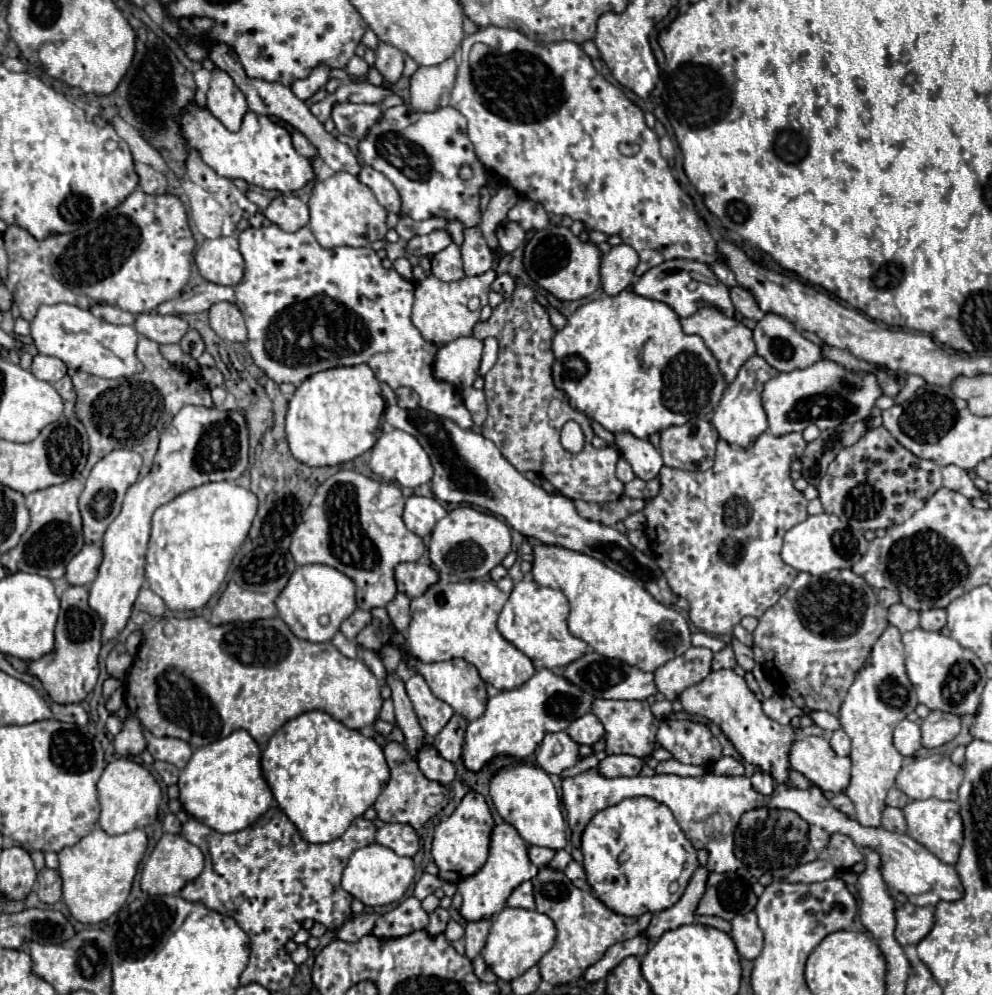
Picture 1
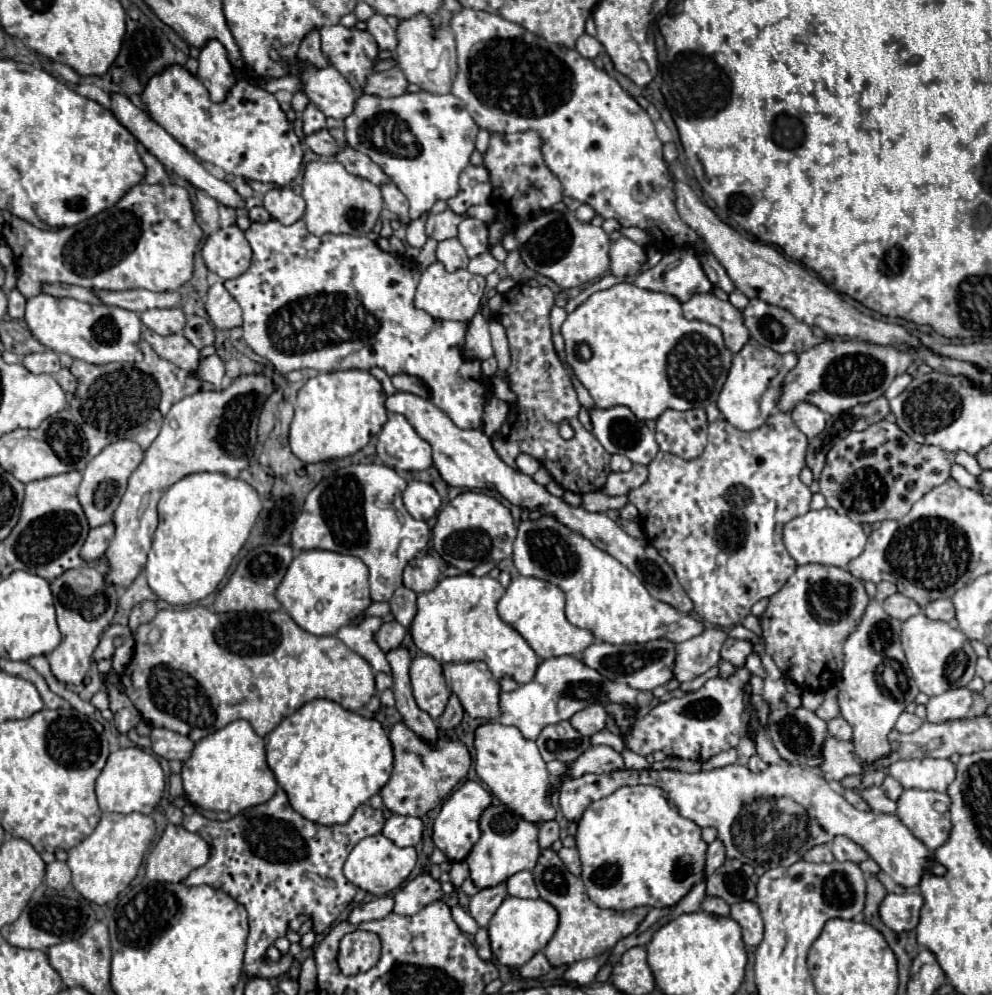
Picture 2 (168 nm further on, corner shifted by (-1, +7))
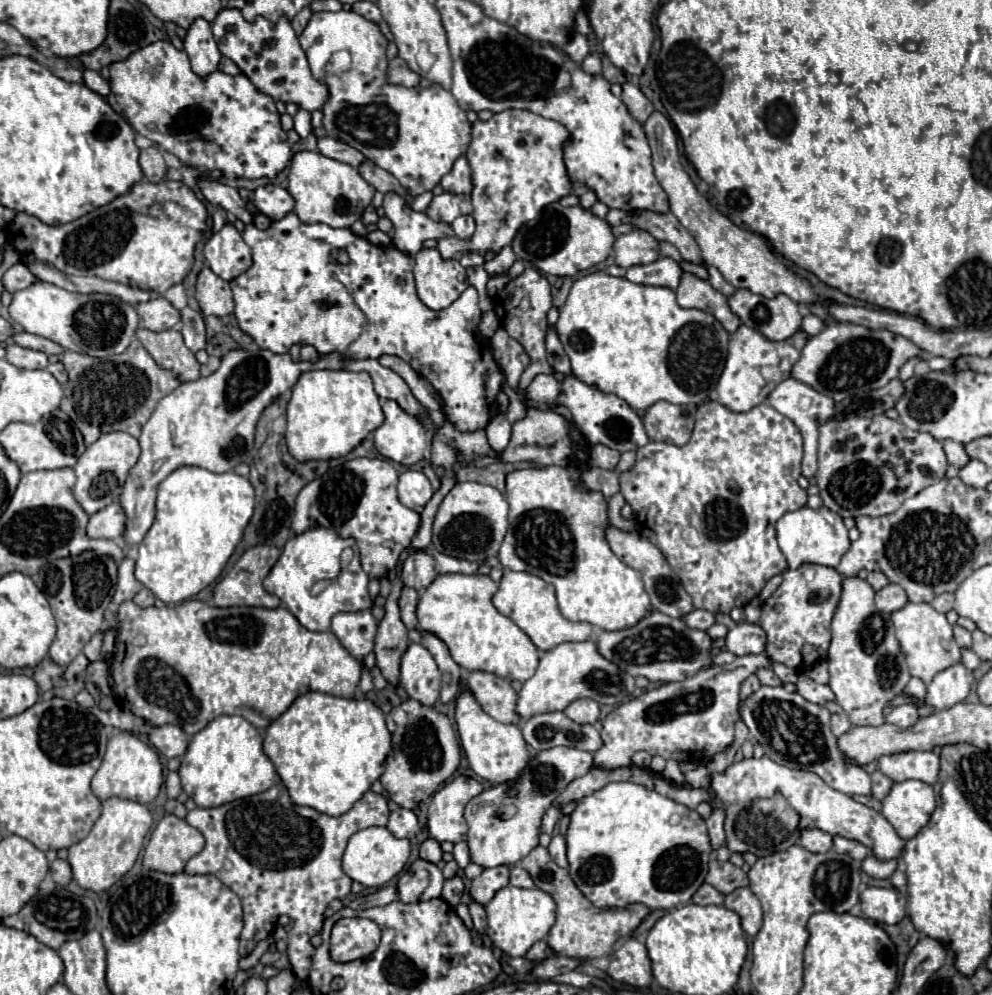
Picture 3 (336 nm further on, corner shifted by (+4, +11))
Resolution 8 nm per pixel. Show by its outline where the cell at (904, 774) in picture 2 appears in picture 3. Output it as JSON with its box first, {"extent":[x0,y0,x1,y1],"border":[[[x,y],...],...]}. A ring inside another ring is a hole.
{"extent":[878,752,940,784],"border":[[[900,752],[878,758],[878,770],[894,782],[910,778],[934,784],[940,772],[940,758],[936,752]]]}

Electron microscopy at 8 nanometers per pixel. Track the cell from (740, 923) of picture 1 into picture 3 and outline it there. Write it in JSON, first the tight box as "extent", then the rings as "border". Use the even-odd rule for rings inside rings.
{"extent":[724,888,762,936],"border":[[[738,888],[730,892],[724,900],[724,906],[742,918],[742,928],[748,936],[756,936],[762,926],[762,908],[750,888]]]}

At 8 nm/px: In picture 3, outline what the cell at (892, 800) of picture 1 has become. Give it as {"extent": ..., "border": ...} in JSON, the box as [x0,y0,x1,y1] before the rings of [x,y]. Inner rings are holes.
{"extent":[870,770,894,800],"border":[[[874,770],[870,774],[870,778],[872,778],[872,796],[878,800],[884,800],[894,782],[888,776],[884,776],[880,770]]]}

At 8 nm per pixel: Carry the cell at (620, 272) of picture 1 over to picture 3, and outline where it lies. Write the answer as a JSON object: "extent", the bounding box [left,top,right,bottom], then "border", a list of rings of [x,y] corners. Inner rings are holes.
{"extent":[614,230,660,268],"border":[[[632,230],[622,234],[614,244],[616,264],[622,268],[630,268],[634,264],[650,264],[658,260],[658,246],[660,242],[646,230]]]}

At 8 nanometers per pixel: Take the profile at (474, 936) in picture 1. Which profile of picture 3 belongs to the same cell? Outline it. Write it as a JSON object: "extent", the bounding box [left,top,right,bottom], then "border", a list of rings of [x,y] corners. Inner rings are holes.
{"extent":[470,866,510,904],"border":[[[496,866],[496,868],[484,868],[484,872],[472,880],[470,884],[470,896],[480,902],[486,904],[492,900],[492,896],[508,886],[508,876],[510,876],[510,866]]]}

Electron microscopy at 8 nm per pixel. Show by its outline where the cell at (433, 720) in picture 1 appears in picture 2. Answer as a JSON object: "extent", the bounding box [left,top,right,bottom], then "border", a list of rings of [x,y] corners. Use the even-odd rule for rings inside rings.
{"extent":[411,656,449,720],"border":[[[417,656],[411,662],[411,686],[415,702],[421,710],[425,710],[433,720],[437,720],[447,702],[449,702],[449,688],[443,678],[443,666],[431,656]]]}

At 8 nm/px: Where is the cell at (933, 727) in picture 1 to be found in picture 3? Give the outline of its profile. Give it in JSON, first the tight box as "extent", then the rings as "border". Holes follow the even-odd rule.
{"extent":[926,662,974,710],"border":[[[956,662],[956,666],[950,666],[948,670],[936,674],[936,678],[928,686],[926,702],[934,710],[950,708],[970,694],[972,680],[974,680],[972,672],[962,662]]]}

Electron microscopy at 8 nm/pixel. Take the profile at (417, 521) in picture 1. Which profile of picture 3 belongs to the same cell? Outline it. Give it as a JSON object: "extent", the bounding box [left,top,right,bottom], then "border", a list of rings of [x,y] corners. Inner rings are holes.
{"extent":[398,470,434,512],"border":[[[406,470],[400,474],[398,484],[398,500],[408,506],[414,512],[422,512],[426,502],[432,498],[434,490],[428,482],[428,478],[418,470]]]}

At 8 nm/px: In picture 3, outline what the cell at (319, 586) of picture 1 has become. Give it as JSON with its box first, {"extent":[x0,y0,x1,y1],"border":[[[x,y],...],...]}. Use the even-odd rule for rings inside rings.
{"extent":[264,526,372,632],"border":[[[312,526],[304,534],[296,534],[286,542],[276,566],[272,566],[268,578],[264,580],[264,588],[278,596],[304,628],[314,632],[328,630],[332,616],[338,612],[358,612],[372,606],[372,598],[368,594],[368,574],[360,566],[356,540],[340,538],[334,530],[324,526]],[[344,548],[354,550],[354,558],[348,568],[340,566],[340,554]]]}

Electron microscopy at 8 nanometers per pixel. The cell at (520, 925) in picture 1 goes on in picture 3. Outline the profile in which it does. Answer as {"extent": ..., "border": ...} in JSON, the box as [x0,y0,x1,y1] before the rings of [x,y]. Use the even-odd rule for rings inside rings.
{"extent":[486,886,556,956],"border":[[[506,886],[494,894],[494,898],[486,904],[486,914],[488,914],[488,928],[486,934],[498,946],[502,952],[508,956],[524,956],[530,946],[550,932],[554,926],[554,914],[556,914],[556,902],[552,900],[550,894],[542,892],[540,888],[516,888],[516,886]]]}

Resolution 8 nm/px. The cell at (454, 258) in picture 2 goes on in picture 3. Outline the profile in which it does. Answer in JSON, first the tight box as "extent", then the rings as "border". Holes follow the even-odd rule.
{"extent":[438,110,572,260],"border":[[[502,110],[500,114],[494,114],[490,120],[476,120],[472,124],[472,142],[466,152],[466,158],[470,162],[472,170],[472,198],[473,213],[476,231],[469,240],[452,238],[440,238],[438,240],[438,252],[444,258],[460,260],[464,252],[472,250],[472,242],[482,242],[482,254],[486,252],[500,252],[504,246],[508,246],[518,232],[518,228],[530,220],[534,220],[544,206],[550,202],[558,202],[560,198],[568,196],[572,190],[572,182],[568,178],[564,160],[562,160],[562,146],[570,140],[568,130],[556,122],[542,118],[538,114],[532,114],[528,110]]]}

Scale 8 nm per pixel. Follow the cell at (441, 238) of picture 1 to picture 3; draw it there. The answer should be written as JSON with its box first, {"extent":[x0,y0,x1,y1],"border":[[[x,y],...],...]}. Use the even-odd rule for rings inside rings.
{"extent":[426,192,472,224],"border":[[[442,192],[440,196],[434,196],[426,214],[432,220],[442,220],[452,224],[454,218],[458,218],[460,214],[470,214],[472,212],[472,204],[470,204],[470,196],[468,194],[450,194],[450,192]]]}

